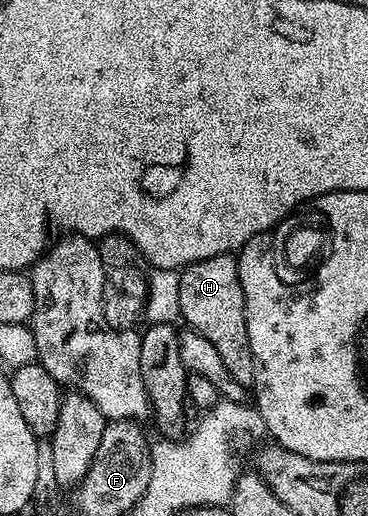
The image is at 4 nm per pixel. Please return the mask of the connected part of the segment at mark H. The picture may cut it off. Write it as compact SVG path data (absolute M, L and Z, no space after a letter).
M233 255L213 256L181 269L180 272L181 319L187 320L189 327L199 332L220 353L228 374L240 386L250 390L254 387L254 359L252 346L248 342L246 329L246 303L244 290L240 286L238 262Z

